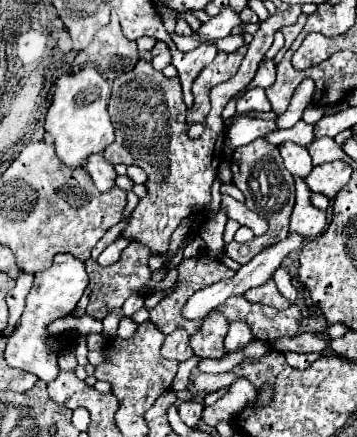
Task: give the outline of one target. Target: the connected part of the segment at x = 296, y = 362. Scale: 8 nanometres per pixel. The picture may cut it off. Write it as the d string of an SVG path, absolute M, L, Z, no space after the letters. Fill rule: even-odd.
M286 352L284 353L286 362L293 368L304 370L308 368L315 360L320 357L317 353L296 353Z

